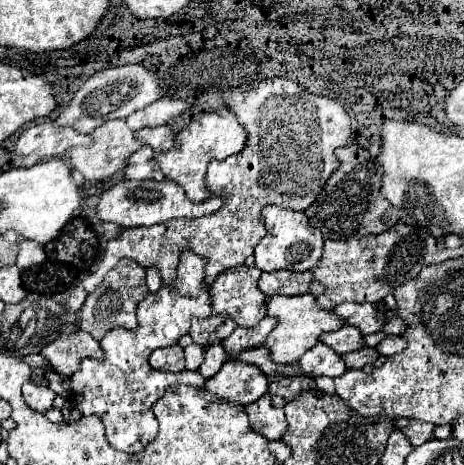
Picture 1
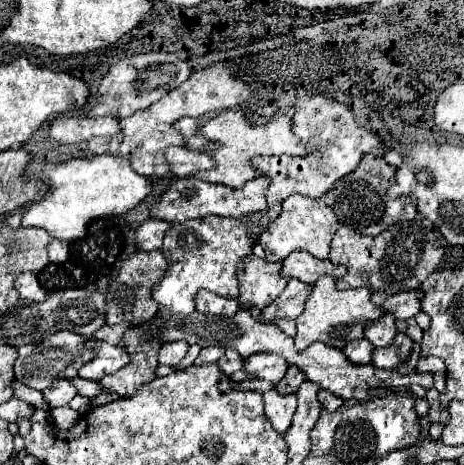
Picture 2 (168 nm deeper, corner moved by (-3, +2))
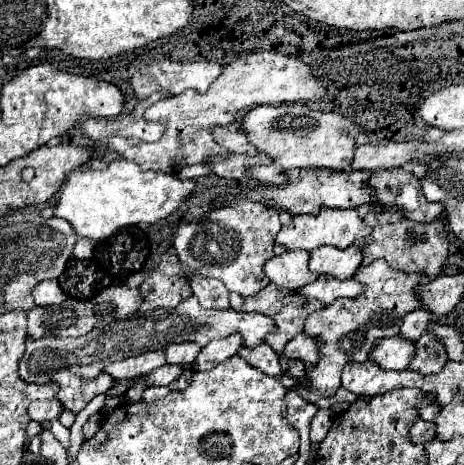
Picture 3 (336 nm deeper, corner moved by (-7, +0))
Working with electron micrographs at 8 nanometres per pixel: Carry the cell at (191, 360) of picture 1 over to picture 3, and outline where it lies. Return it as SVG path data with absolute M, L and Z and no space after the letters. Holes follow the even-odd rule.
M230 335L228 339L212 341L208 343L196 357L194 361L194 371L208 371L214 369L218 363L226 361L228 357L236 355L238 349L242 347L242 337L240 335Z

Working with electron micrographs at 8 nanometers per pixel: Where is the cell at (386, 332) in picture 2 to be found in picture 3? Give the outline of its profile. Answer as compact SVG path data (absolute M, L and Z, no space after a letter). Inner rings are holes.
M424 309L410 311L410 313L404 317L398 335L400 335L402 339L418 339L420 335L426 333L428 321L436 321L436 317L430 315L428 311L424 311Z

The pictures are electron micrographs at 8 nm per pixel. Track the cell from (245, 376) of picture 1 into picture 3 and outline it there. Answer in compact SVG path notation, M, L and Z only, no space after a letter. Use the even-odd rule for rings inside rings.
M298 335L296 339L292 339L286 349L280 353L280 357L288 357L288 359L298 359L306 365L314 365L318 359L318 347L314 339L308 339L308 335Z

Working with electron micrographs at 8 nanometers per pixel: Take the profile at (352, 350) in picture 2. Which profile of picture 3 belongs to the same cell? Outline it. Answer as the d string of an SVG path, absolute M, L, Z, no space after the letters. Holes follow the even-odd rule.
M390 337L380 339L380 343L372 347L372 355L368 359L384 369L406 369L412 355L414 355L414 341Z

